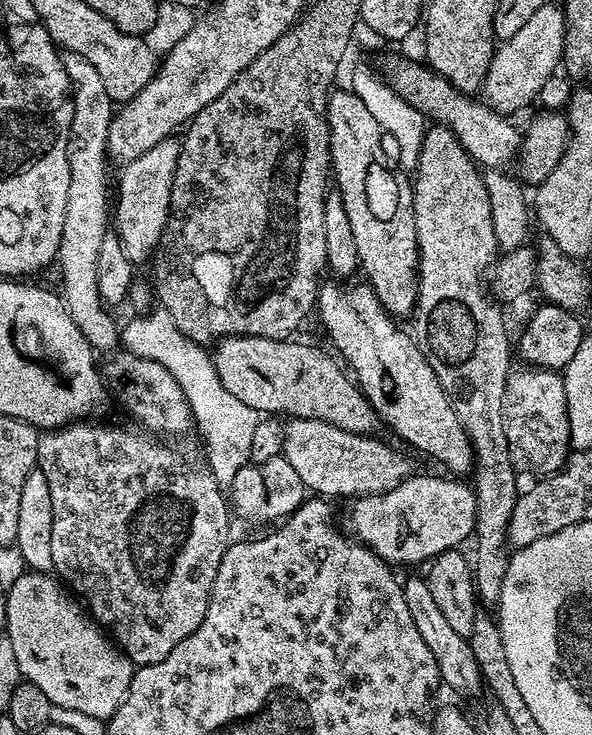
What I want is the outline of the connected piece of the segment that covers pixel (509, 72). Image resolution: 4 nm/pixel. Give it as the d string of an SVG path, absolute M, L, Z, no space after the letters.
M547 2L536 10L516 34L505 39L492 54L490 70L484 80L482 96L492 111L499 114L512 114L524 108L532 99L539 97L544 87L553 79L556 67L566 52L568 22L564 9L559 3Z

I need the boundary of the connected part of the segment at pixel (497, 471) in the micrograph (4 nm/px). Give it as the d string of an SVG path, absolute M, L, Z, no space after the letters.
M432 126L425 131L424 141L422 142L422 146L420 147L420 151L416 158L412 201L414 202L414 222L416 223L418 246L420 247L420 298L415 310L415 315L417 317L420 316L421 337L419 336L419 339L422 341L424 355L428 357L428 361L434 370L434 374L438 378L438 382L442 382L442 386L447 390L449 396L452 397L455 407L460 413L460 419L464 421L464 428L467 429L468 434L472 439L474 451L474 477L476 476L476 484L474 483L474 491L476 494L476 527L474 529L474 541L476 540L477 544L476 560L474 556L474 575L476 577L476 588L483 603L485 600L486 603L492 604L488 606L496 606L500 603L502 582L506 578L506 570L508 569L508 557L510 552L509 549L505 547L505 544L508 539L510 514L514 514L514 506L516 505L516 497L518 495L518 487L516 488L516 472L518 473L518 468L512 459L512 452L508 448L508 439L504 433L504 419L502 418L504 391L508 385L508 377L510 375L510 367L508 368L508 332L504 329L504 316L500 313L501 305L493 299L485 284L486 273L493 267L494 261L498 256L498 251L496 252L498 228L492 219L490 194L484 185L484 177L481 169L478 167L476 161L464 151L463 145L460 144L459 136L457 136L451 128L447 126Z

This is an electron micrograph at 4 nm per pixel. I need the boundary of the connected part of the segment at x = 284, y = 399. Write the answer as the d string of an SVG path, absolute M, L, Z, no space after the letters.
M225 336L215 345L216 352L214 351L214 361L222 384L259 414L285 412L288 418L318 419L358 435L375 433L375 428L381 426L382 420L372 408L368 397L360 391L360 385L342 367L341 361L335 355L327 356L320 348L295 344L294 341L292 338L271 340L261 336Z

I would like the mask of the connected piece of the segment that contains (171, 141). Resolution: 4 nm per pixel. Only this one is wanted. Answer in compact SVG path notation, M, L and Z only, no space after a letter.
M169 138L158 142L158 146L150 146L142 158L134 158L134 162L123 165L120 193L114 196L114 232L123 251L133 262L147 256L149 259L160 246L168 221L170 194L181 147L179 139Z

